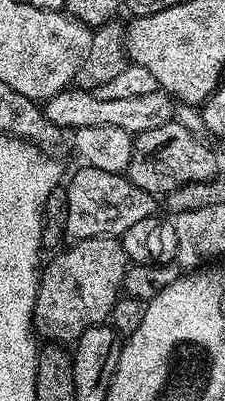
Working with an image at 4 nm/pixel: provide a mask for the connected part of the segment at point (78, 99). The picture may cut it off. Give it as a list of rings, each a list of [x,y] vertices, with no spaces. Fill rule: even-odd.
[[[67,88],[56,96],[45,99],[46,118],[59,128],[77,128],[90,125],[112,125],[137,136],[147,134],[152,128],[160,128],[172,121],[176,114],[176,106],[169,94],[161,89],[148,92],[148,96],[132,96],[128,100],[100,100],[89,90]]]

